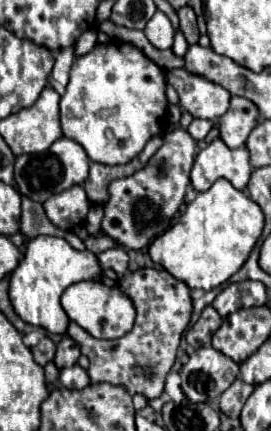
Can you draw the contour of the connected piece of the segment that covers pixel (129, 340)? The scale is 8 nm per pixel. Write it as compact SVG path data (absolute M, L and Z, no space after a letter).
M143 268L129 276L123 276L119 280L119 286L133 298L137 310L135 326L131 332L117 340L97 340L91 338L91 334L87 334L75 322L71 322L67 334L81 346L81 354L85 354L91 362L87 370L91 384L107 382L113 386L125 386L131 396L143 394L147 400L153 400L163 392L165 378L175 362L181 334L191 318L193 306L189 288L183 282L175 280L167 270L155 268Z

